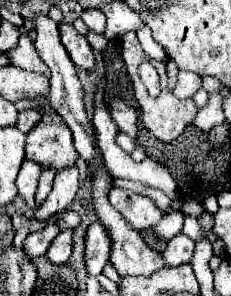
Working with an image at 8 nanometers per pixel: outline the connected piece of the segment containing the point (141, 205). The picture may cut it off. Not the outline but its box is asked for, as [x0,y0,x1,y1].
[110,188,162,230]

